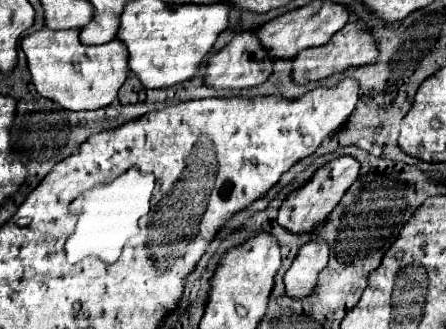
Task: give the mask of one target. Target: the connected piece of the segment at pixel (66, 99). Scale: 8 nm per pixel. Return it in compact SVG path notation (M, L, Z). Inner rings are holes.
M43 28L43 30L27 34L21 42L21 48L27 56L27 66L33 76L33 84L43 98L57 102L65 110L99 110L99 108L109 106L117 98L119 88L125 84L125 80L129 76L129 64L127 64L129 52L127 52L127 46L119 38L111 40L103 46L85 46L79 40L79 32L81 30L75 30L75 28L73 30Z

